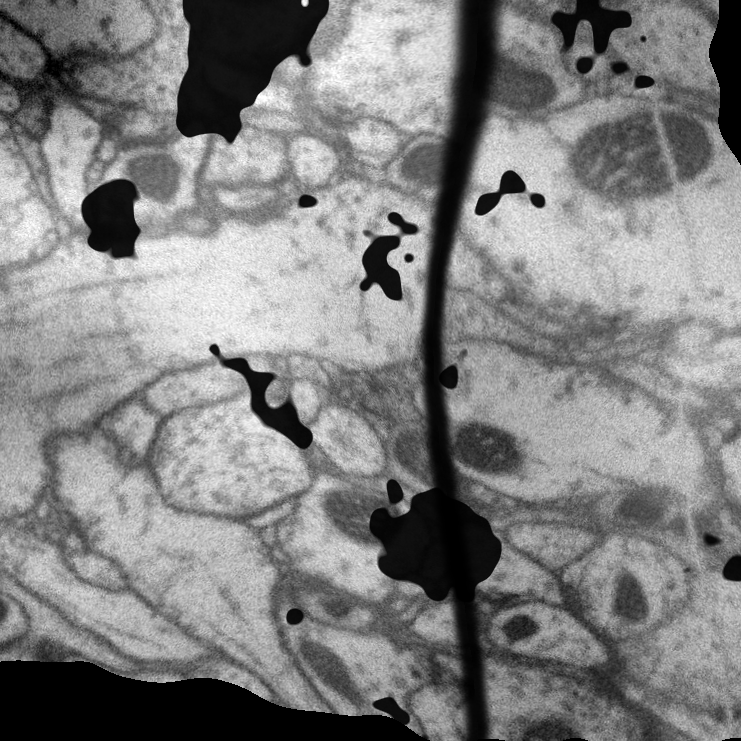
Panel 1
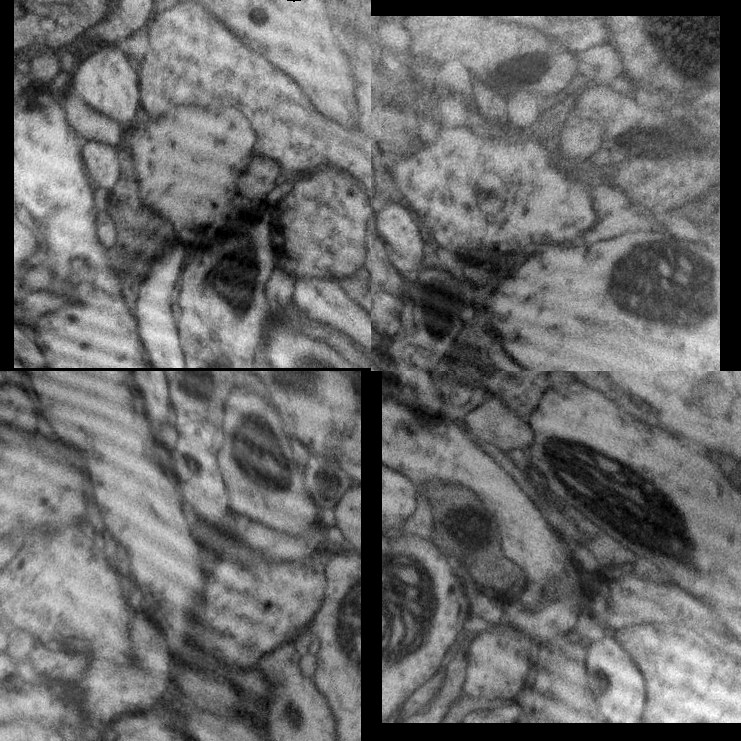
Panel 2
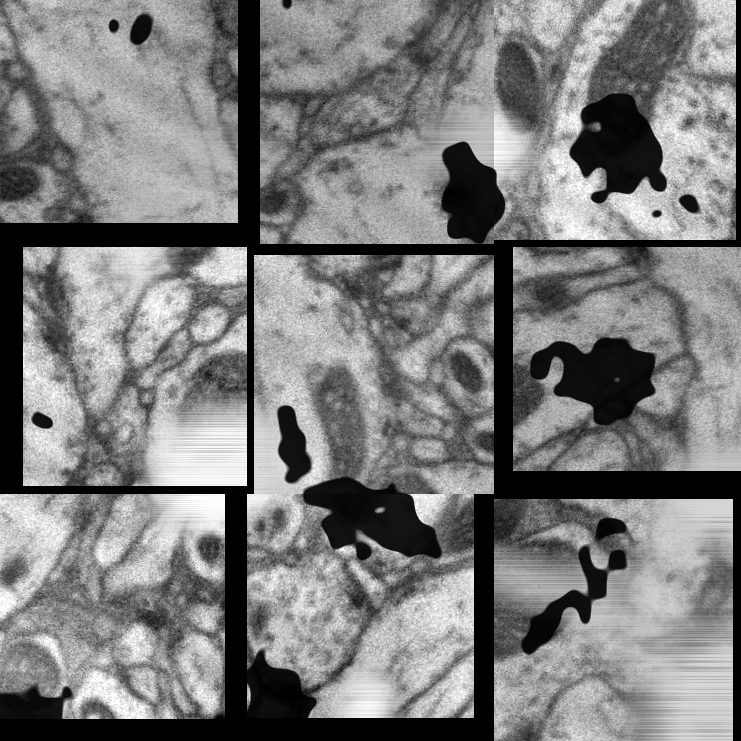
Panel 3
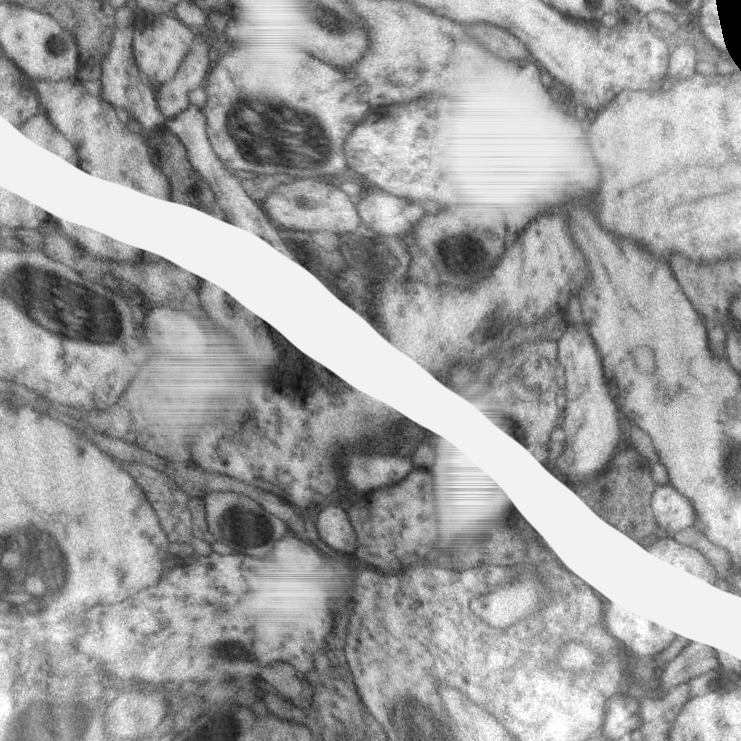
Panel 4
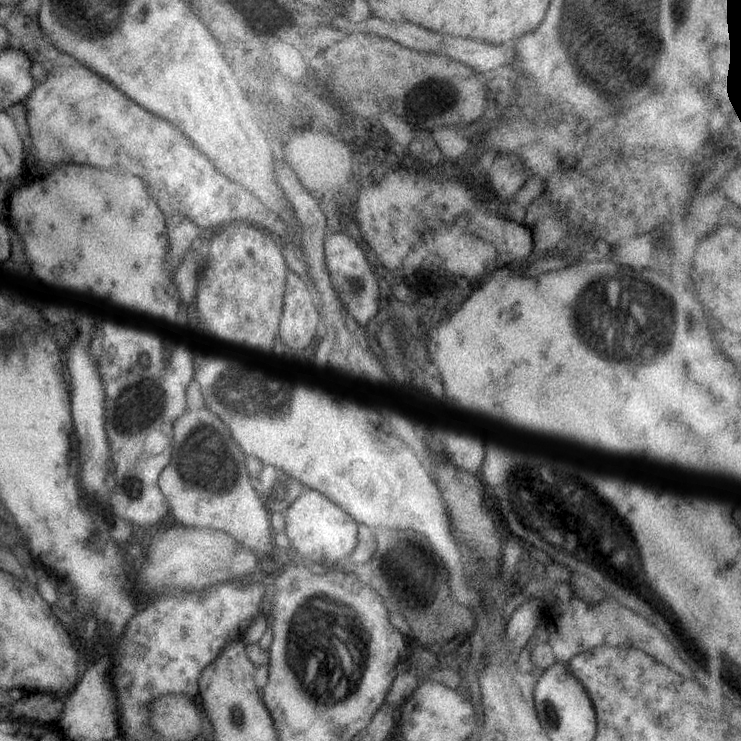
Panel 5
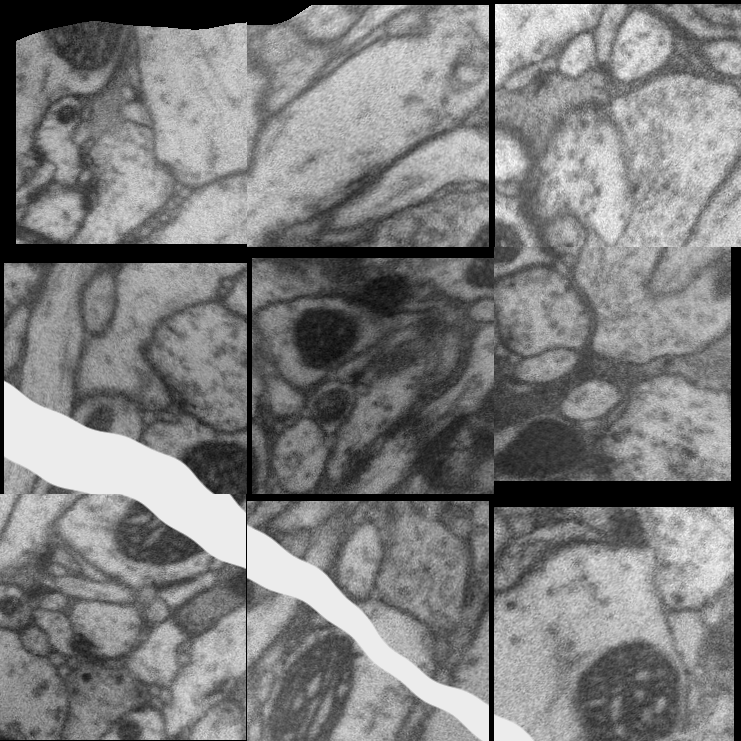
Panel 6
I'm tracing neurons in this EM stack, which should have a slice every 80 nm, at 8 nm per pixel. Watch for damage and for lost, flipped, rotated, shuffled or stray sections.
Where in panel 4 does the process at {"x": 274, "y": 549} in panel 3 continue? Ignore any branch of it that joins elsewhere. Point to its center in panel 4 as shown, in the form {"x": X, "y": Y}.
{"x": 309, "y": 204}

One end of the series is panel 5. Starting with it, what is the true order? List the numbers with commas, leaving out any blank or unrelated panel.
5, 2, 6, 4, 1, 3

